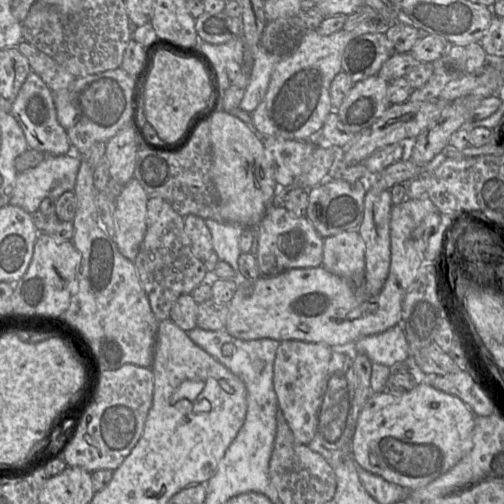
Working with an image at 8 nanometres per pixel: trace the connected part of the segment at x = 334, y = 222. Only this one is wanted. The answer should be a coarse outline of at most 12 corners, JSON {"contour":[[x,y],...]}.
{"contour":[[367,179],[308,190],[305,218],[323,238],[358,231]]}

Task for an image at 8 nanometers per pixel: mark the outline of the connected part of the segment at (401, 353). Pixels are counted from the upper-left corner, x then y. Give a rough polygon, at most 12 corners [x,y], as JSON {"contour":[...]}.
{"contour":[[400,325],[359,338],[355,351],[387,367],[410,356]]}

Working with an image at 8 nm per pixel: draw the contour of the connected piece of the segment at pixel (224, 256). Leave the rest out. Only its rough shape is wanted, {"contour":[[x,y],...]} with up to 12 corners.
{"contour":[[204,219],[212,235],[214,252],[245,281],[238,258],[239,238],[245,227]]}

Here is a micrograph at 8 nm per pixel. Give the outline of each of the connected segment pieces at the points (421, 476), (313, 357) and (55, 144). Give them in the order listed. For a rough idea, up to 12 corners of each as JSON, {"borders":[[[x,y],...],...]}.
{"borders":[[[421,382],[373,393],[356,465],[408,490],[472,447],[476,416]],[[284,340],[273,365],[278,408],[308,445],[332,355],[324,343]],[[28,75],[10,113],[30,149],[68,155],[54,93]]]}

